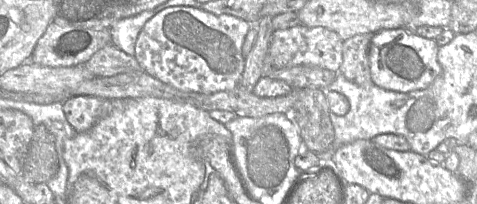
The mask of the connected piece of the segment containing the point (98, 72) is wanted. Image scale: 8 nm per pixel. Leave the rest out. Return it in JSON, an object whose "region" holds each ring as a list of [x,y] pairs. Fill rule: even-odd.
{"region":[[[113,44],[94,53],[84,66],[96,77],[144,71],[134,56],[126,54]]]}

